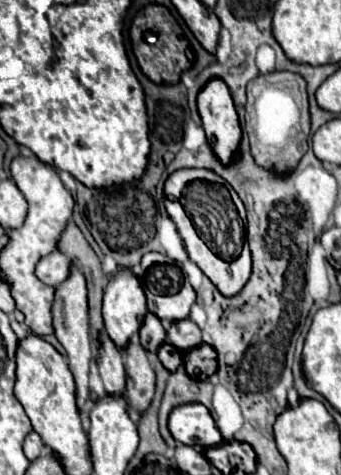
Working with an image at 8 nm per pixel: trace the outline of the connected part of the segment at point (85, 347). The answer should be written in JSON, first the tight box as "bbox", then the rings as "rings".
{"bbox":[51,259,93,409],"rings":[[[71,259],[69,277],[55,287],[55,299],[51,305],[51,317],[53,317],[53,331],[57,341],[67,351],[67,363],[77,383],[77,405],[83,409],[83,403],[89,399],[89,367],[93,361],[93,347],[91,347],[91,335],[89,335],[89,315],[87,315],[87,287],[85,277],[79,271],[75,259]]]}

